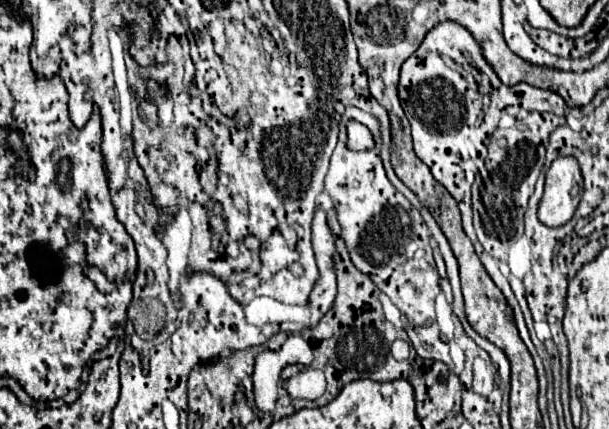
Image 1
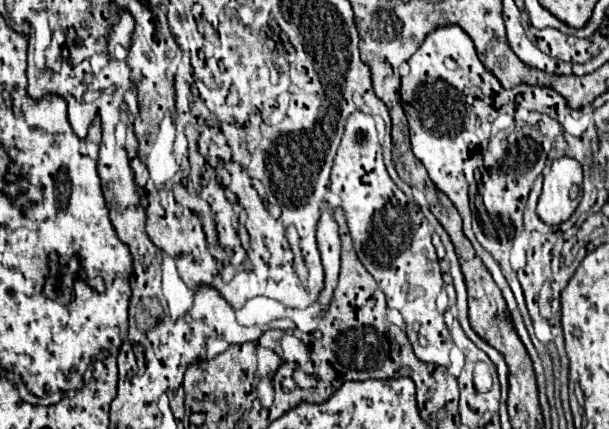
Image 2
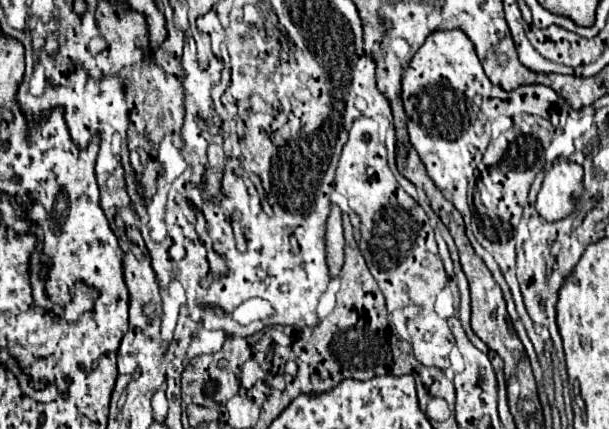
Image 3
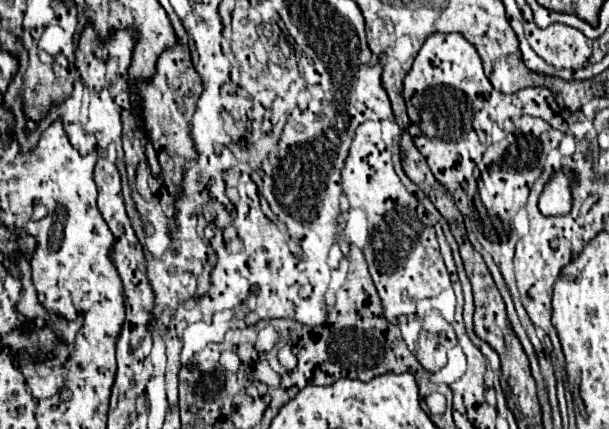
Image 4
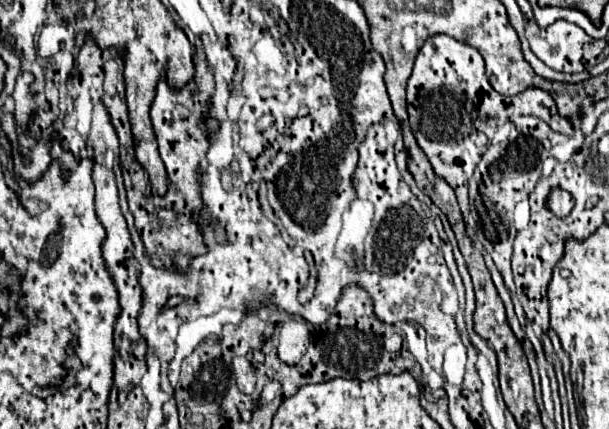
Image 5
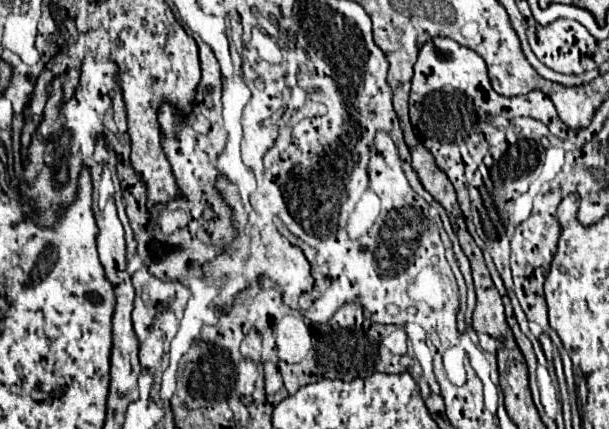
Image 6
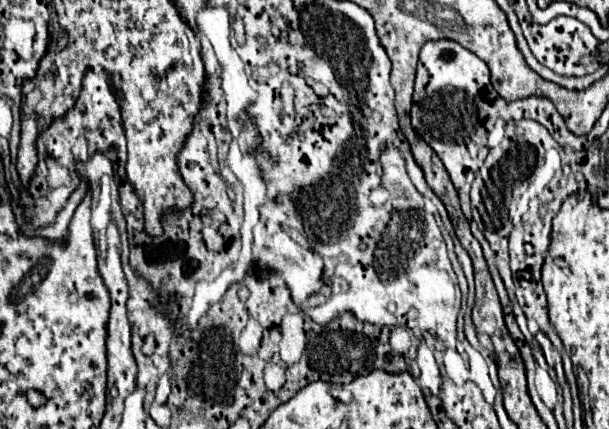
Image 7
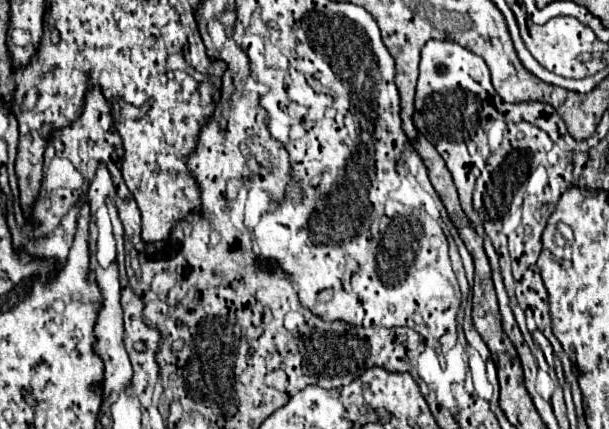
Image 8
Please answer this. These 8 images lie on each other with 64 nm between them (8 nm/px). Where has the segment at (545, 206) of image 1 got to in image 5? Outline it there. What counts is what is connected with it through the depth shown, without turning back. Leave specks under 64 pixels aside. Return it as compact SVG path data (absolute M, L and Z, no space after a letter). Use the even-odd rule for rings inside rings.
M554 190L554 192L550 194L548 208L550 208L556 216L564 218L564 216L568 216L568 214L572 212L574 200L572 200L572 196L570 196L568 192L564 192L564 190Z

